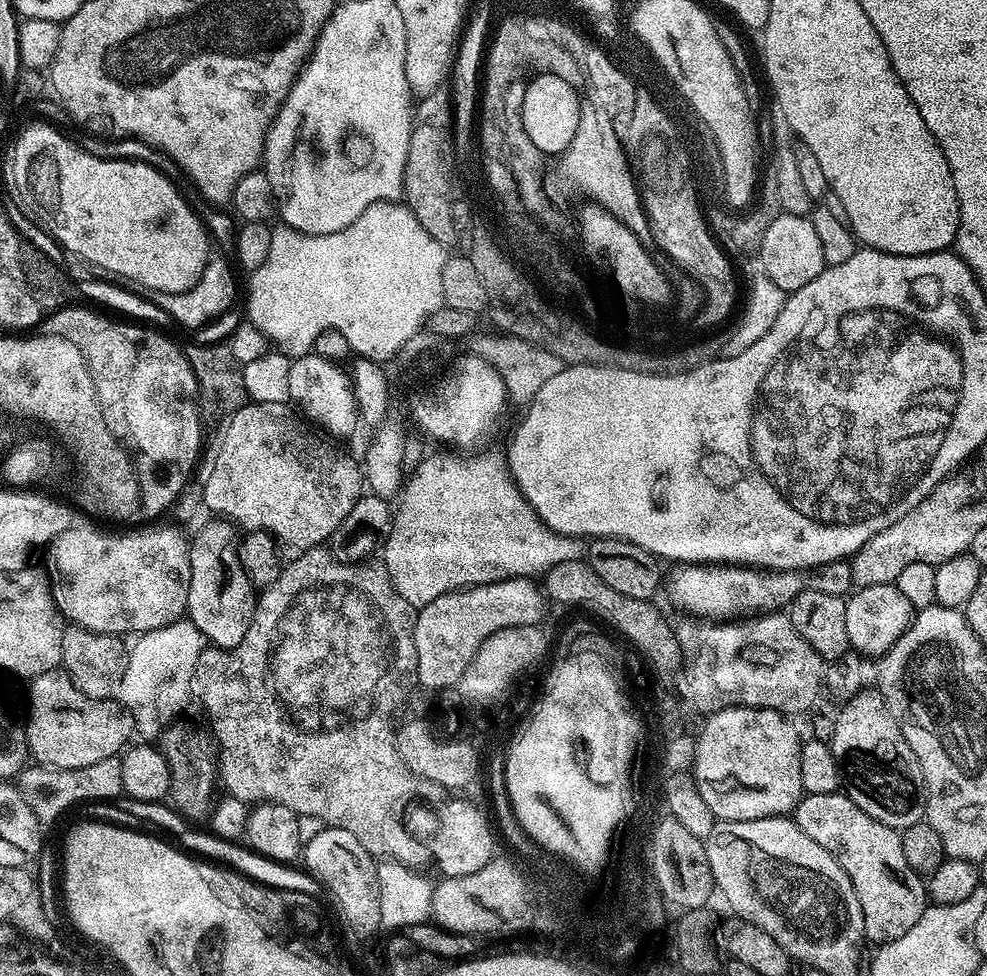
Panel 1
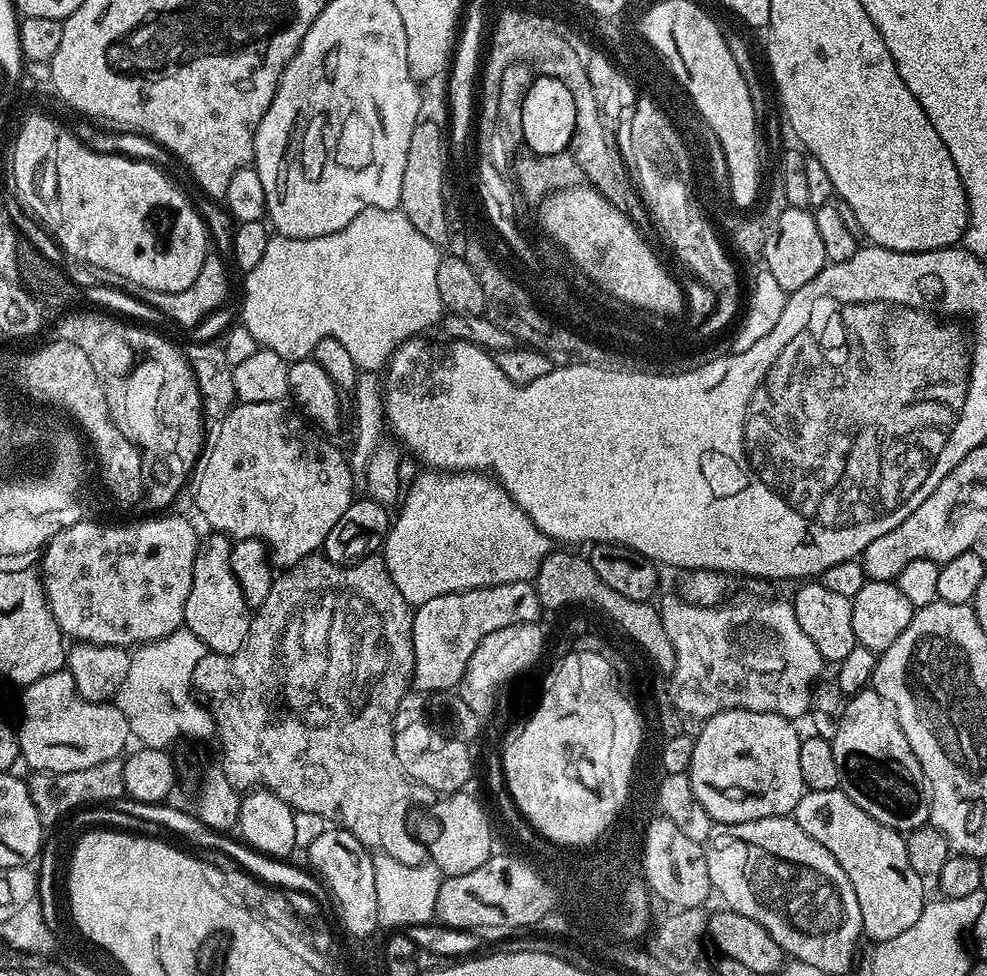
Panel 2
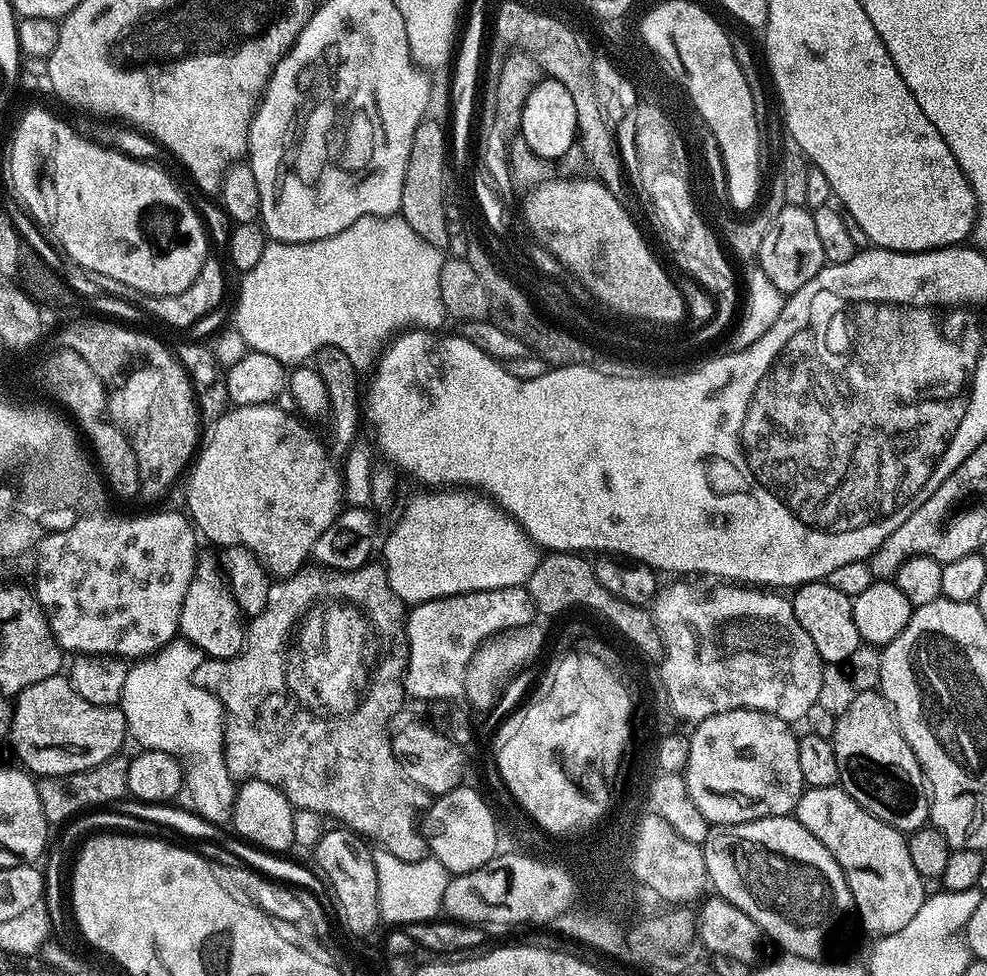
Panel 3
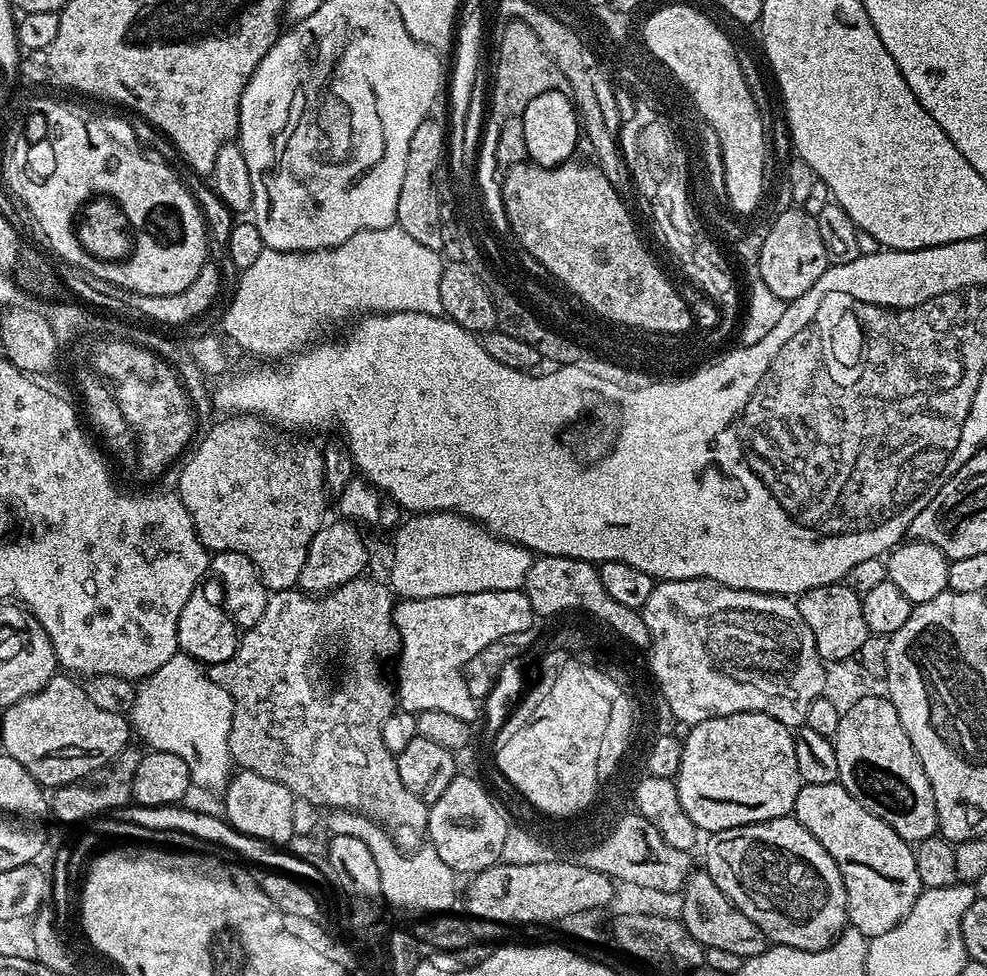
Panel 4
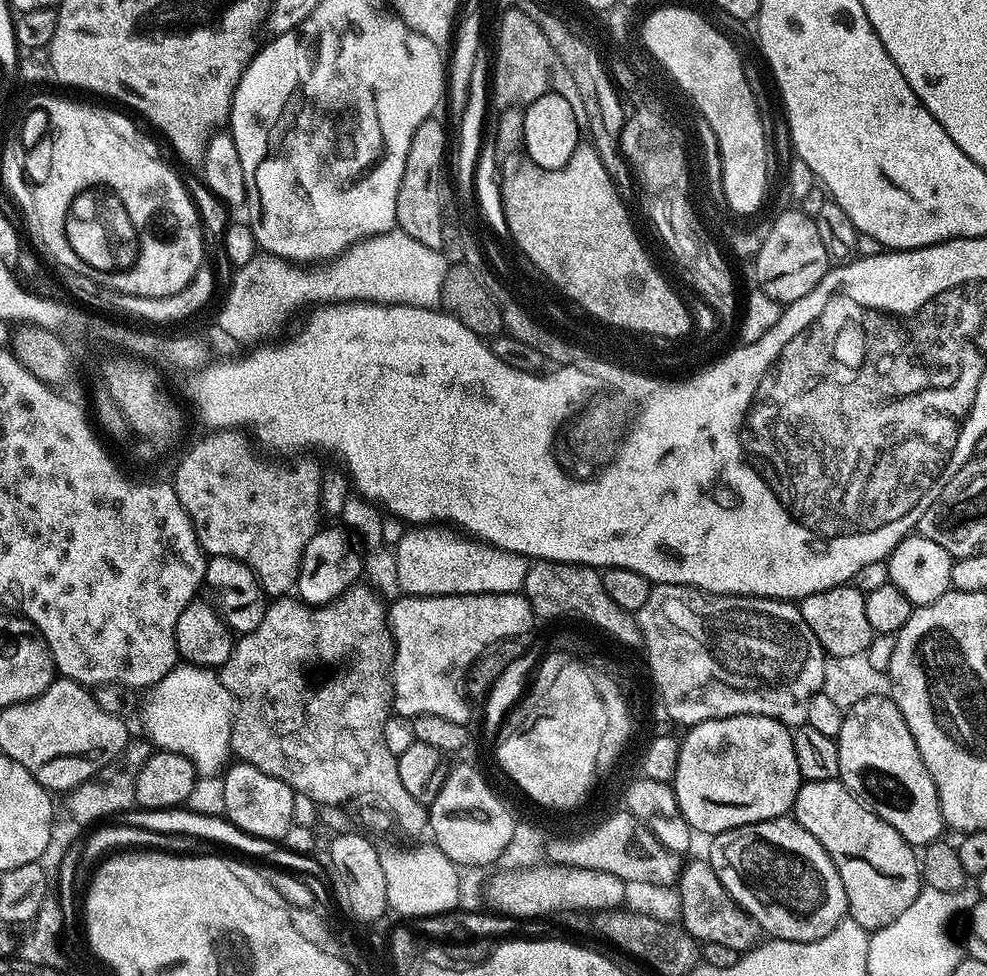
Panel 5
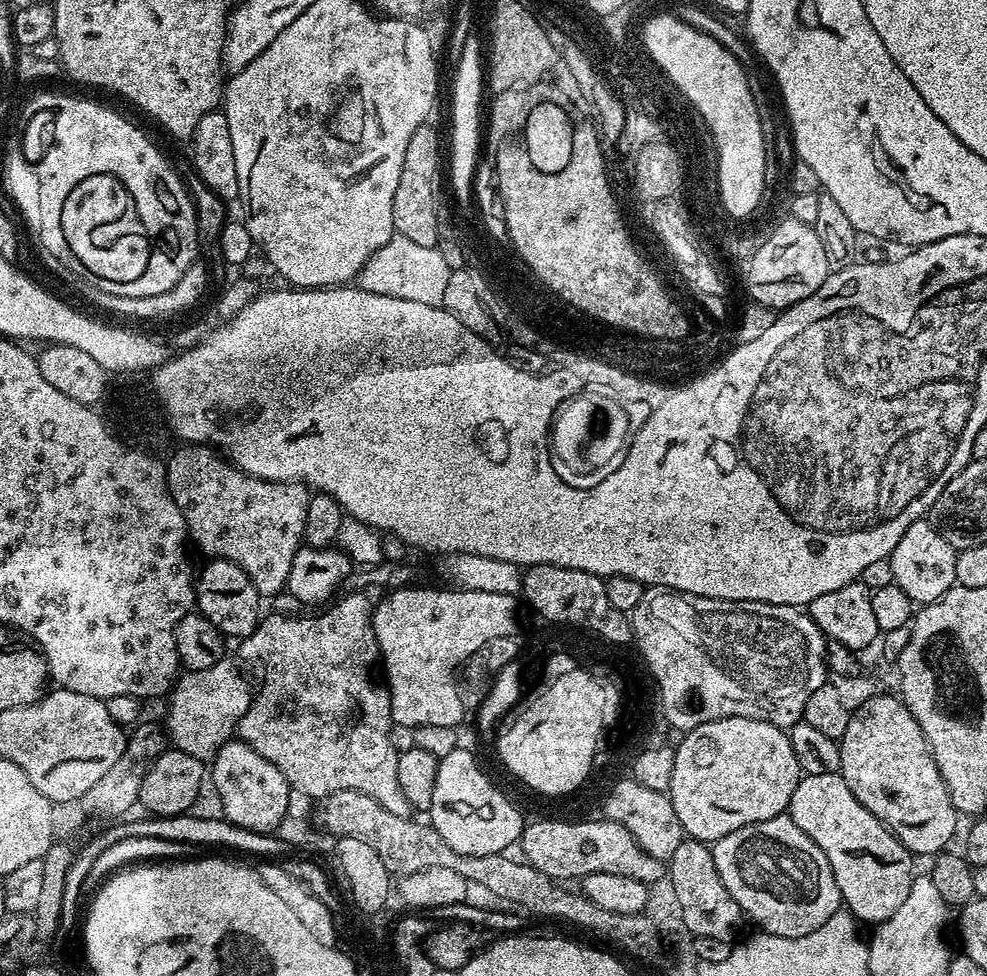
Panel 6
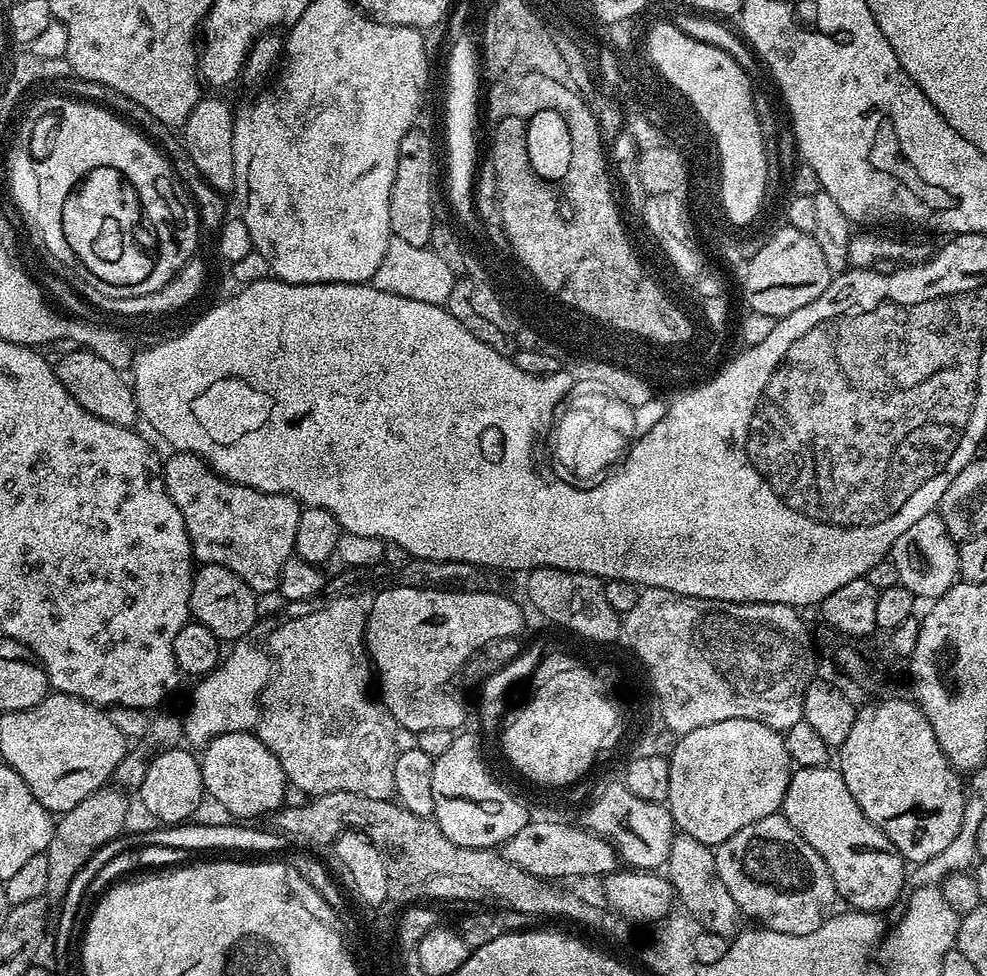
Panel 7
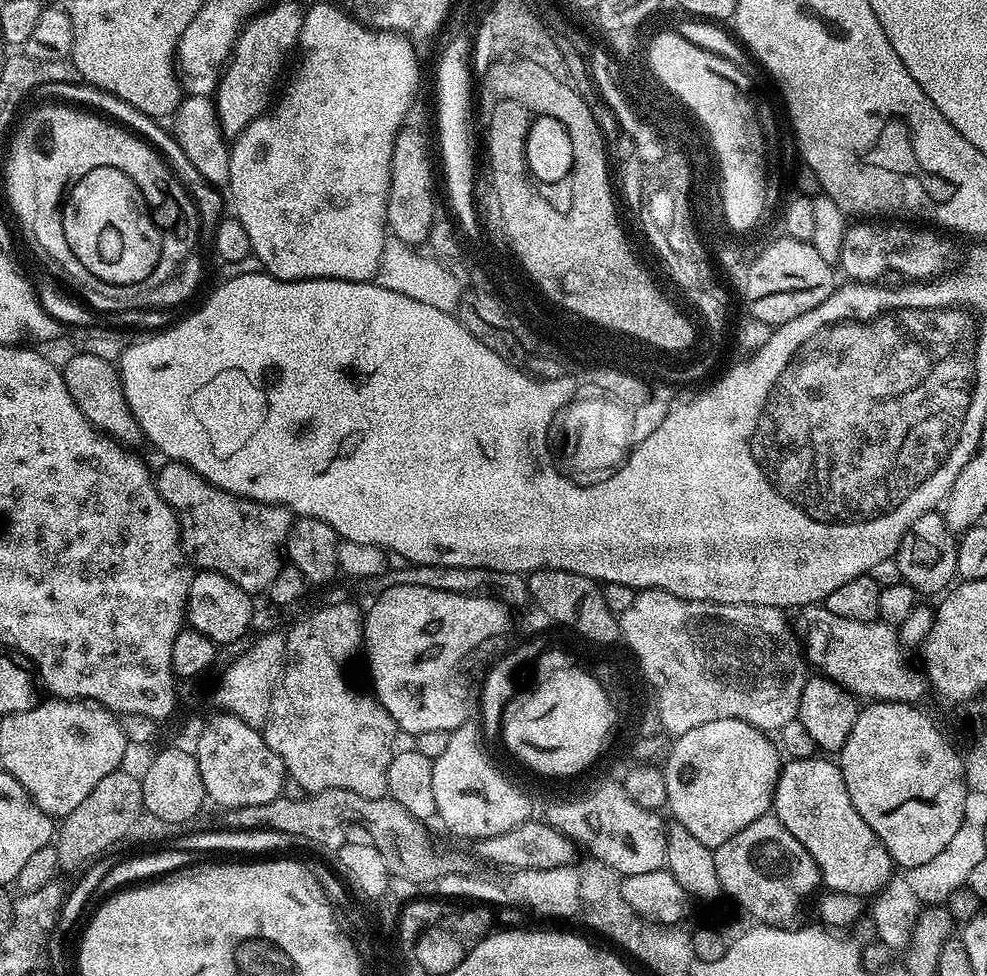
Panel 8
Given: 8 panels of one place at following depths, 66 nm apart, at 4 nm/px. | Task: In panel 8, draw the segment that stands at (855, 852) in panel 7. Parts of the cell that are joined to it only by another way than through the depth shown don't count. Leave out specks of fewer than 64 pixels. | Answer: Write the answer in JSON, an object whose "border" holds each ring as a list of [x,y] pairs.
{"border":[[[814,755],[805,760],[788,760],[781,767],[772,799],[774,815],[802,846],[806,846],[818,866],[825,889],[872,898],[894,875],[892,856],[874,830],[866,826],[862,814],[854,810],[839,763],[832,761],[831,764],[828,760],[831,759]]]}

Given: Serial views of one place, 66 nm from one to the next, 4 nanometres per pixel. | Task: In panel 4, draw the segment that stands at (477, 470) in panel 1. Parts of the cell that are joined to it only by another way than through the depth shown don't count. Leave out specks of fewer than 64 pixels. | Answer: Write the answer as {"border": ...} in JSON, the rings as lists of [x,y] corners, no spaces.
{"border":[[[422,512],[407,517],[395,529],[390,588],[405,600],[442,598],[454,594],[523,589],[534,556],[528,549],[495,536],[487,528],[456,512]]]}

